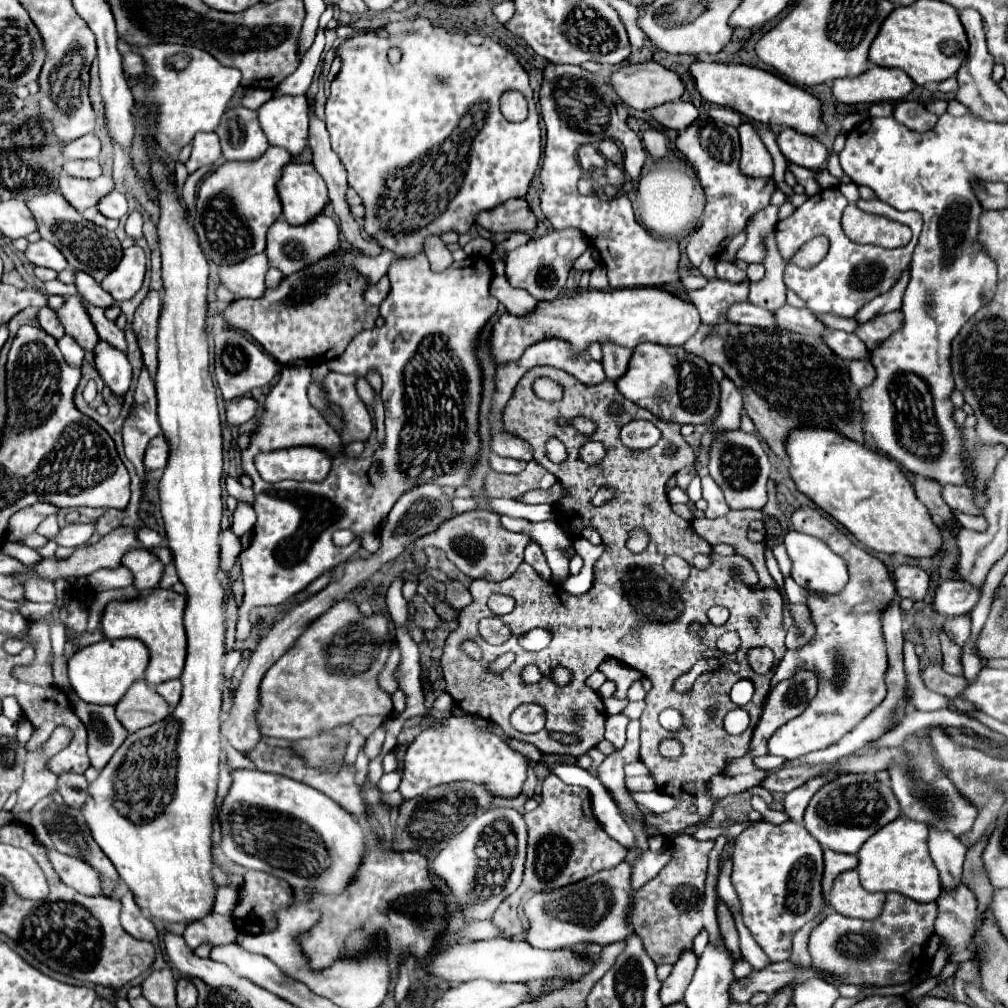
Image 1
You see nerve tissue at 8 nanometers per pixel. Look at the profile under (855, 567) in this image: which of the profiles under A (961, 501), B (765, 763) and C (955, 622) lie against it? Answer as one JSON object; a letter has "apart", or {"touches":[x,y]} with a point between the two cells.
{"A":"apart","B":{"touches":[778,755]},"C":"apart"}

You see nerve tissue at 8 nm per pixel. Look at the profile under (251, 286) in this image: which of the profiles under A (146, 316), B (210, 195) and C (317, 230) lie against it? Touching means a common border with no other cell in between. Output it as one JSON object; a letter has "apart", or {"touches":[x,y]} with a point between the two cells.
{"A":"apart","B":{"touches":[241,260]},"C":{"touches":[267,259]}}

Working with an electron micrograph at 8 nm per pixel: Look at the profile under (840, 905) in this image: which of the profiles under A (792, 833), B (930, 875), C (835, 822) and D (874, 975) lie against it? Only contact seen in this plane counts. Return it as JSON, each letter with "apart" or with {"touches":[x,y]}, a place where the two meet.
{"A":{"touches":[828,903]},"B":{"touches":[864,887]},"C":"apart","D":{"touches":[861,918]}}

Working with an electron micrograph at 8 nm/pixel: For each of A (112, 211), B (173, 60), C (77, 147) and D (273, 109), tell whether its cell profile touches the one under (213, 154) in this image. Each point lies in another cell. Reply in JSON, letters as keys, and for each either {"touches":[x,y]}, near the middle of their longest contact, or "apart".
{"A":"apart","B":{"touches":[199,132]},"C":"apart","D":"apart"}

